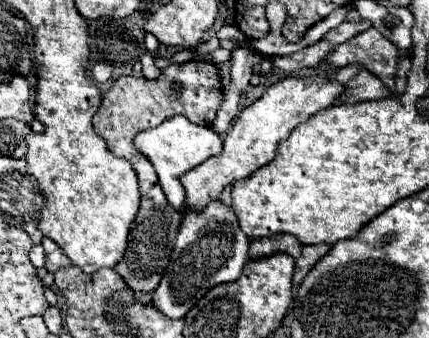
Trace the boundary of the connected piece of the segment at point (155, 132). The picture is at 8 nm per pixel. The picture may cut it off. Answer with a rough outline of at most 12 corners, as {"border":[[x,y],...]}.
{"border":[[184,115],[138,133],[134,147],[154,165],[176,211],[178,177],[222,153],[208,125]]}

